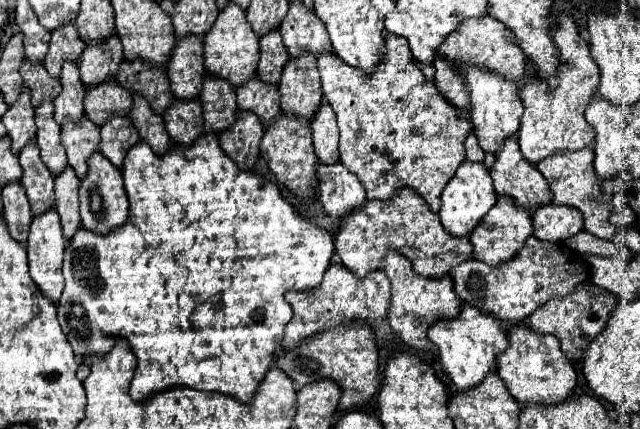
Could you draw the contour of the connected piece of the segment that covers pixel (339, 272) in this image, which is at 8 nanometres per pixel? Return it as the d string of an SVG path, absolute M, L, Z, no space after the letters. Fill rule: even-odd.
M331 263L319 287L309 291L287 291L285 299L293 307L293 319L285 327L285 337L281 345L295 347L313 333L337 327L341 323L351 323L355 319L365 321L367 325L379 325L381 319L387 315L389 279L381 269L367 273L367 277L357 277L345 265Z

